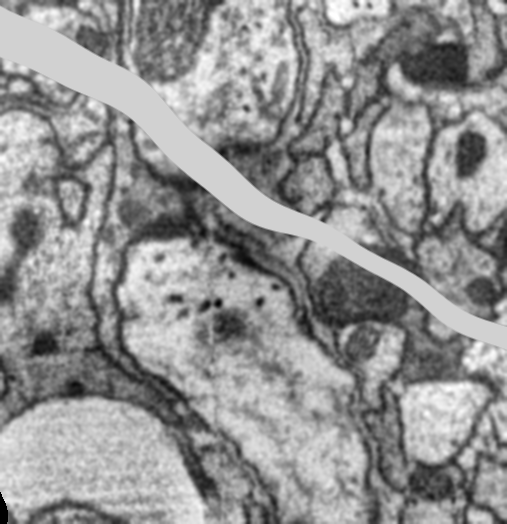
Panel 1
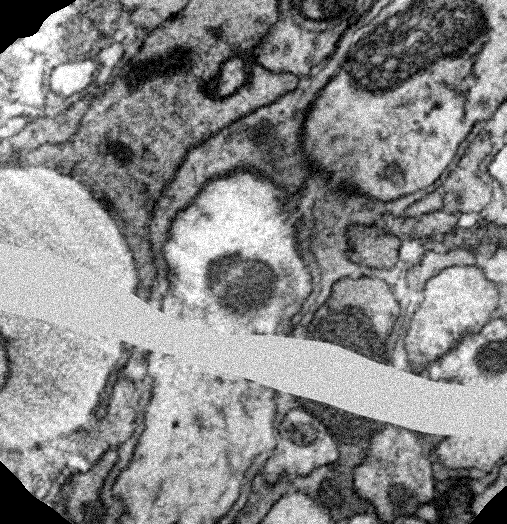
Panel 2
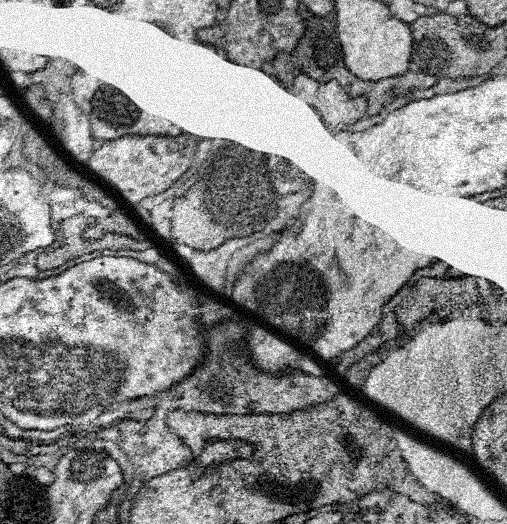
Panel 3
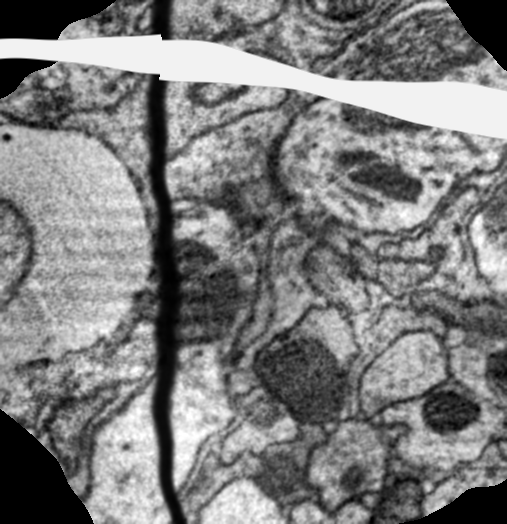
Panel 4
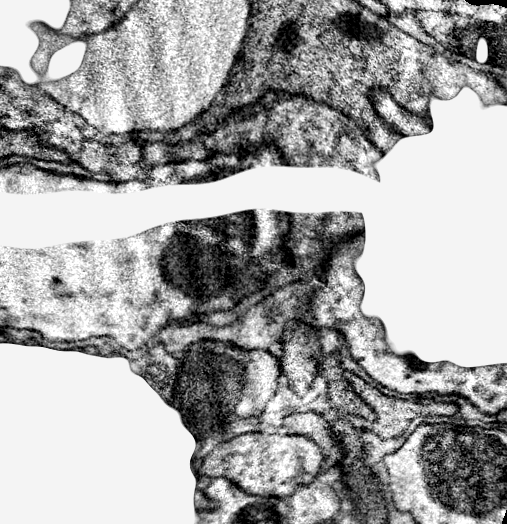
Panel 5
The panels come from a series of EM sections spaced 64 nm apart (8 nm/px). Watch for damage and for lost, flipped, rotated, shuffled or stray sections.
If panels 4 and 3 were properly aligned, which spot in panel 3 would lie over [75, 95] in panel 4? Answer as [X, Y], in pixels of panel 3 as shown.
[408, 516]

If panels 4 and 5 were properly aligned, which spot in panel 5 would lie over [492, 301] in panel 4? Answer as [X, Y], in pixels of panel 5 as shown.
[386, 482]

